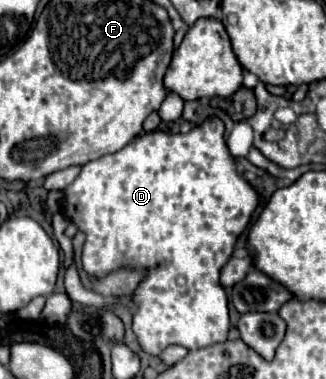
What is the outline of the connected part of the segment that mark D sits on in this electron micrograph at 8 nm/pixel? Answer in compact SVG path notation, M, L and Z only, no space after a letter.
M217 116L205 118L201 126L187 134L145 132L119 152L87 162L73 184L63 188L61 214L87 236L81 256L85 272L89 276L107 276L119 268L143 268L147 272L131 294L131 300L137 304L133 334L141 348L153 356L171 344L191 350L227 340L229 300L219 282L219 272L231 258L237 238L247 228L259 204L259 194L237 172L223 134L225 124Z

